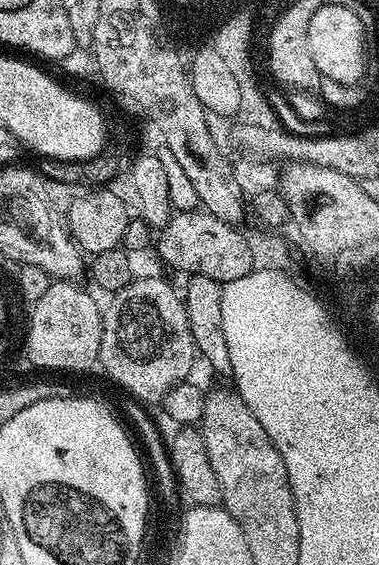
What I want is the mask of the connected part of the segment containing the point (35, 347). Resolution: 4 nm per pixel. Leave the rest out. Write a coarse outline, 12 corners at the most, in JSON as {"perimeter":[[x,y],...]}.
{"perimeter":[[53,280],[33,304],[28,357],[41,371],[100,358],[104,312]]}

